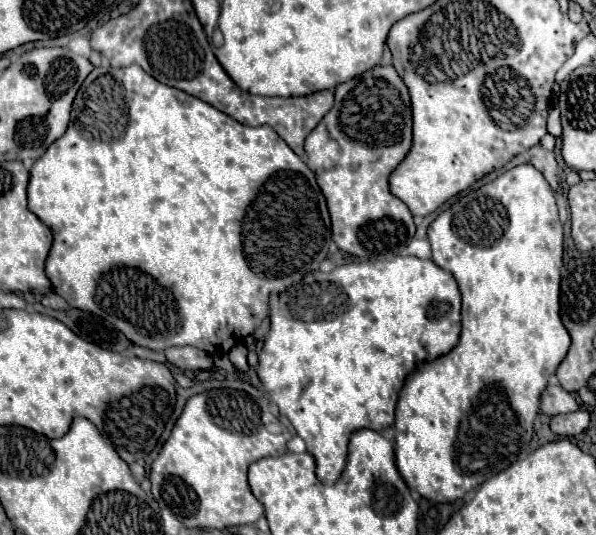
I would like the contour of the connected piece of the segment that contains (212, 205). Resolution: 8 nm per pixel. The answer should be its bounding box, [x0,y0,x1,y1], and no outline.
[29,64,331,356]

